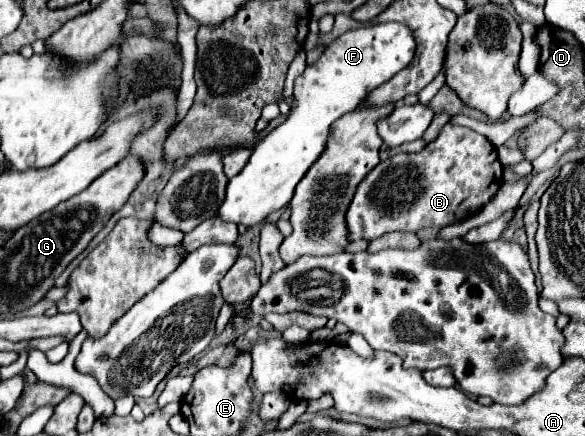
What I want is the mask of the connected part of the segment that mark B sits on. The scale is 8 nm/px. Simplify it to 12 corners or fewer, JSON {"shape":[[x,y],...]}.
{"shape":[[447,124],[381,160],[347,212],[351,240],[443,228],[503,184],[497,148]]}

